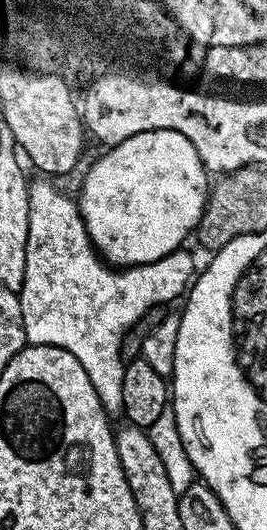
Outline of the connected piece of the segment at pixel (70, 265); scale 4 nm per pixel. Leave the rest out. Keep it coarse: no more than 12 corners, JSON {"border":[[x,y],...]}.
{"border":[[30,188],[24,339],[124,406],[124,333],[189,291],[181,250],[109,269],[77,201]]}

